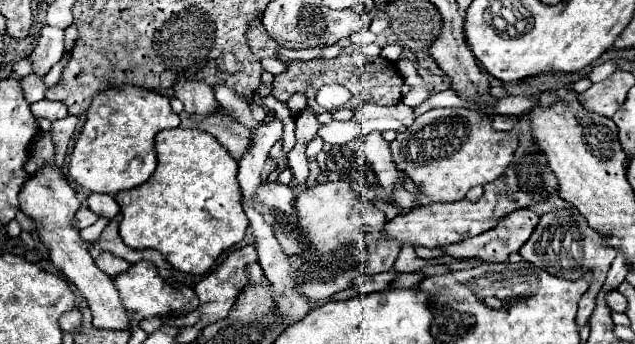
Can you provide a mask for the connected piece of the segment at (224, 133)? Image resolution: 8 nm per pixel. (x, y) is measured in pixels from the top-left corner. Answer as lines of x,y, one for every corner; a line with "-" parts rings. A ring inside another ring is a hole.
219,107
211,115
189,115
181,113
183,129
201,129
211,133
237,161
249,151
253,129
241,125
225,107

